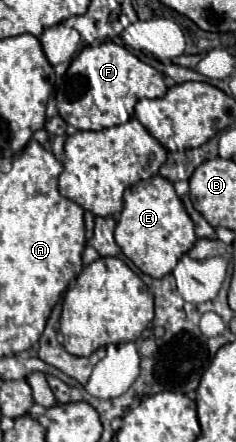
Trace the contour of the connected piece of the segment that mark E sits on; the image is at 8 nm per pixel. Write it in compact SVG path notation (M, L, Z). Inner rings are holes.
M155 175L125 189L125 207L115 227L115 241L145 275L165 277L175 269L183 253L193 249L197 235L191 217L173 189L173 183Z

